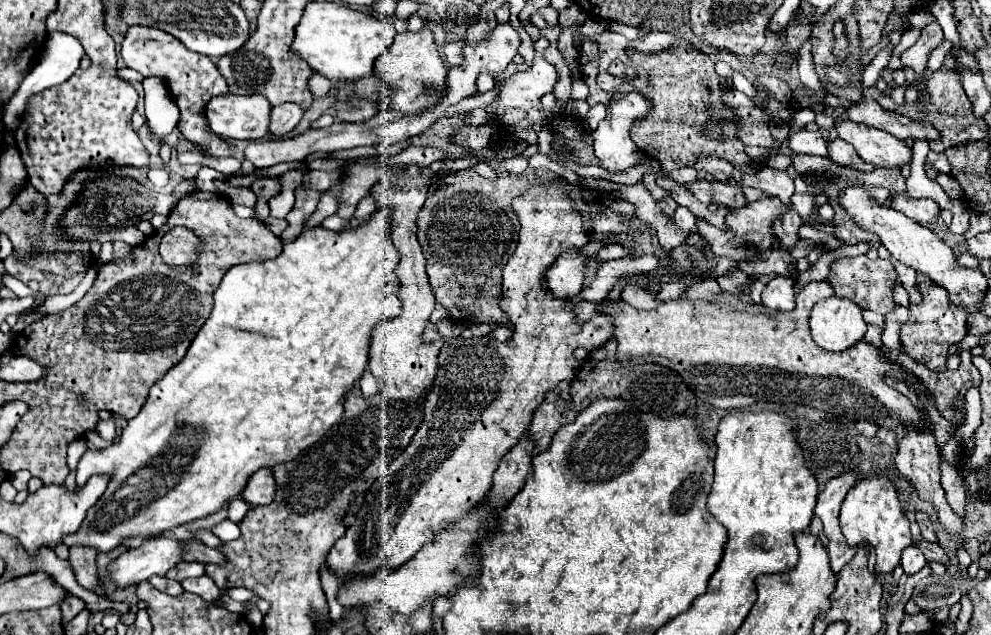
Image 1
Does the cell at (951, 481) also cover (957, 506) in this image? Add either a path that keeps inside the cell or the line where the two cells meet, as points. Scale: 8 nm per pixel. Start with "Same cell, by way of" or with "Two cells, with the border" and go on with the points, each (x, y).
Same cell, by way of (951, 492)

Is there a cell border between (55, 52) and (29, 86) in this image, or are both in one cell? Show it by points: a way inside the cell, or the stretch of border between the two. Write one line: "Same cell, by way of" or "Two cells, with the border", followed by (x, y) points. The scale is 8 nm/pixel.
Same cell, by way of (44, 70)

